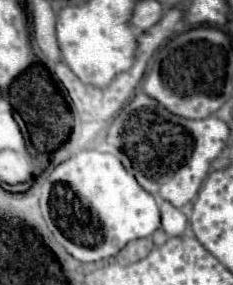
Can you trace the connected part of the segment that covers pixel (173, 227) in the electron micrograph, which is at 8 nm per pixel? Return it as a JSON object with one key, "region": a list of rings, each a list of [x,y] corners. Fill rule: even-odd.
{"region":[[[169,202],[161,204],[161,226],[167,236],[181,236],[187,230],[187,216]]]}

